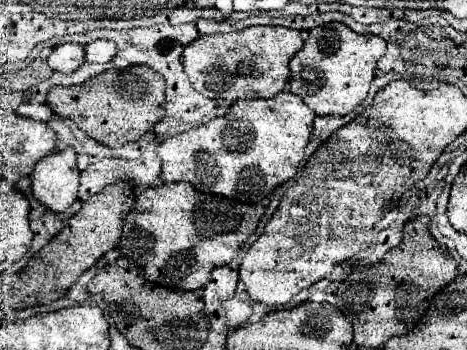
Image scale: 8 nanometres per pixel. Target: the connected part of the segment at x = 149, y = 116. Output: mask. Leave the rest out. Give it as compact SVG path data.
M129 66L125 70L107 70L77 86L55 86L47 94L47 106L61 118L73 120L93 140L119 148L139 140L165 114L165 80L147 66Z

